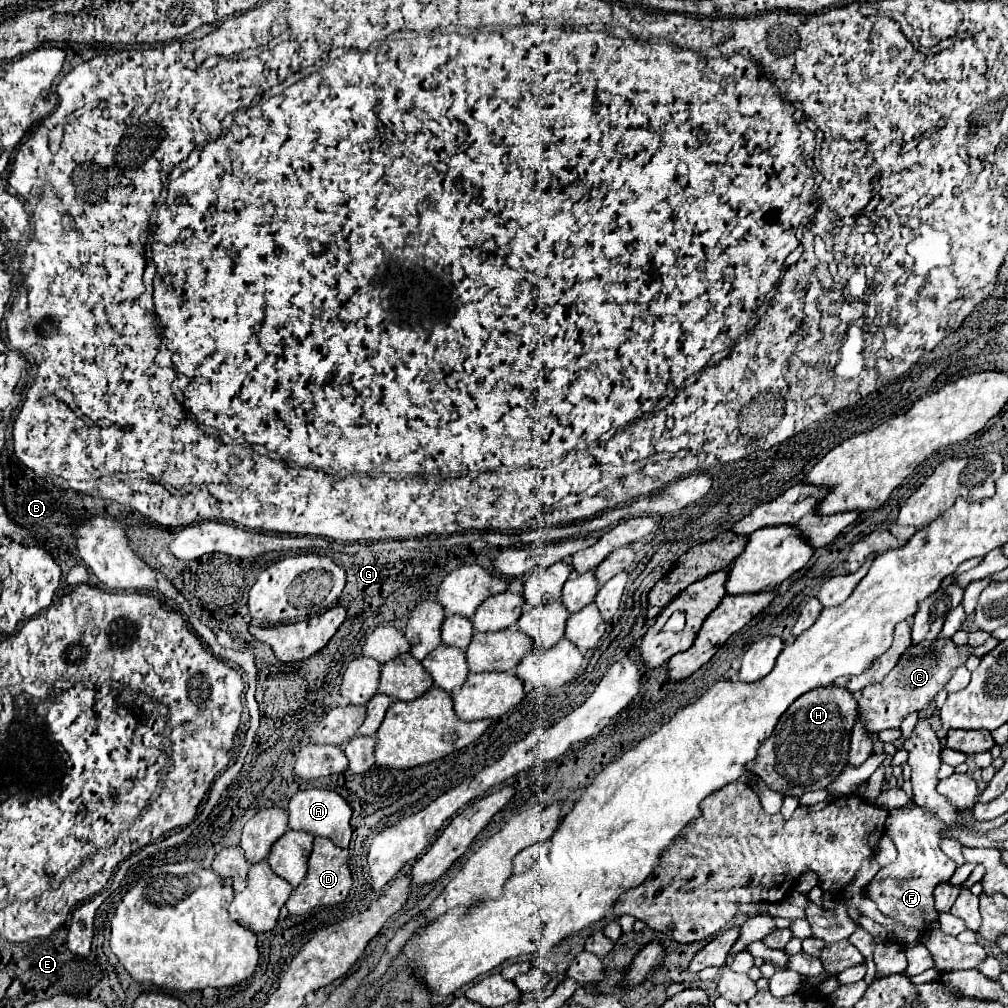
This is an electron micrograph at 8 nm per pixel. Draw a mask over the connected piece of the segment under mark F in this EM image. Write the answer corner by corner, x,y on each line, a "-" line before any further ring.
918,806
890,810
886,818
886,834
892,838
898,858
894,864
882,868
874,876
874,880
868,884
868,896
876,902
882,914
896,914
896,920
908,928
924,930
938,918
932,892
940,882
952,878
956,864
940,850
942,836
938,836
936,818
926,818

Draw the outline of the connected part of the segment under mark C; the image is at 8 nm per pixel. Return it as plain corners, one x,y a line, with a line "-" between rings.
988,638
982,646
956,646
952,640
934,640
934,642
922,642
922,646
910,646
906,654
898,660
898,666
886,674
886,678
880,684
866,686
862,690
862,698
858,700
860,720
870,726
872,732
882,732
886,728
900,728
900,722
916,710
922,710
928,706
930,700
936,698
936,694
946,686
946,682
952,678
954,670
962,666
968,658
968,654
976,654
978,658
986,656
990,650
998,646
996,638

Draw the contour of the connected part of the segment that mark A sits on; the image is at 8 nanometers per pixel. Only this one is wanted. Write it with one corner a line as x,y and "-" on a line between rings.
322,788
296,792
290,798
288,814
290,814
288,826
292,830
304,830
304,832
310,832
314,836
324,836
324,838
330,838
336,846
348,848
350,836
352,836
352,826
350,826
352,808
348,806
348,802
340,794
336,794
332,790
322,790

